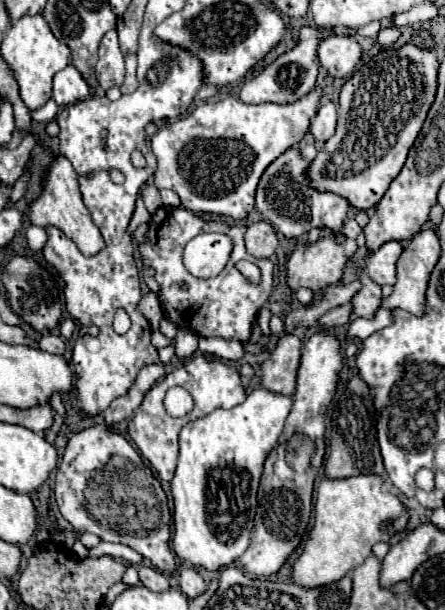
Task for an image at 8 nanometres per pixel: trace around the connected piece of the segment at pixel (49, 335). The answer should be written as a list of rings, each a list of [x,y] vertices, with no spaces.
[[[45,332],[43,338],[39,340],[39,348],[49,352],[49,354],[57,354],[61,356],[65,352],[65,342],[57,332]]]

